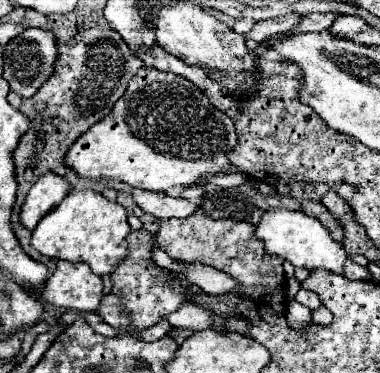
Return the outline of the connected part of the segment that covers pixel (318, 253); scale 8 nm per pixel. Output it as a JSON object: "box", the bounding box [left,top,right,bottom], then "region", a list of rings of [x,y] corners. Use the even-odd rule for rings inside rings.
{"box":[256,210,350,274],"region":[[[266,210],[260,224],[256,226],[256,238],[264,242],[268,254],[280,256],[296,268],[322,268],[344,274],[344,264],[350,260],[344,246],[330,236],[330,232],[320,224],[320,220],[306,216],[302,210]]]}

